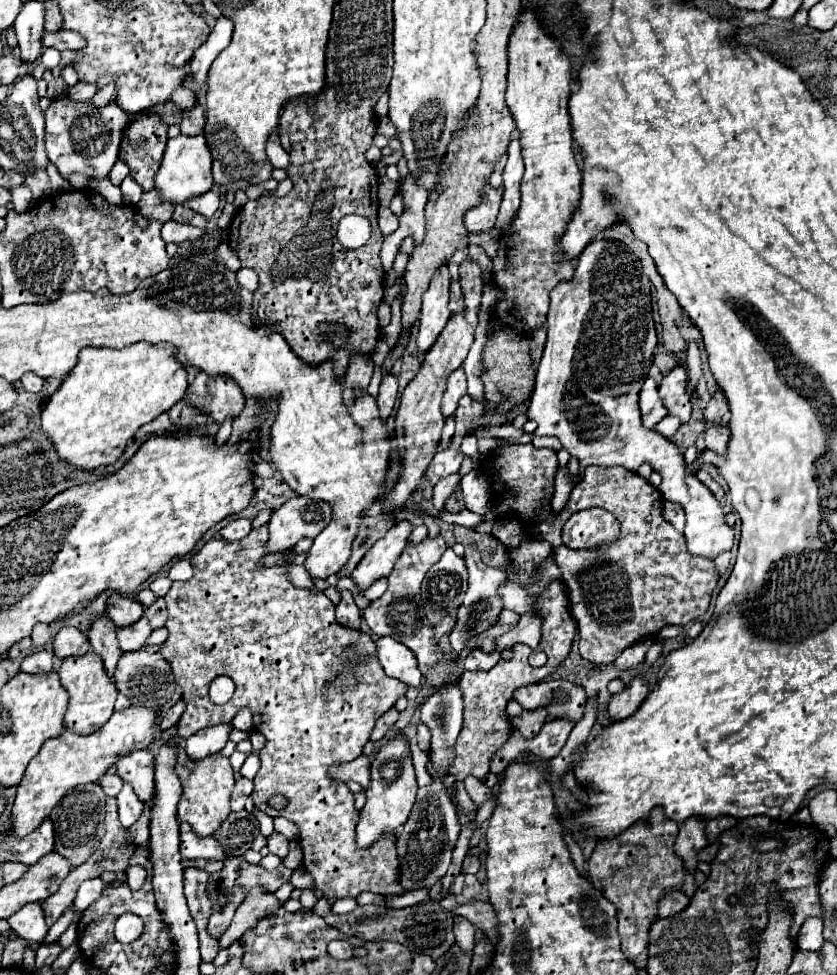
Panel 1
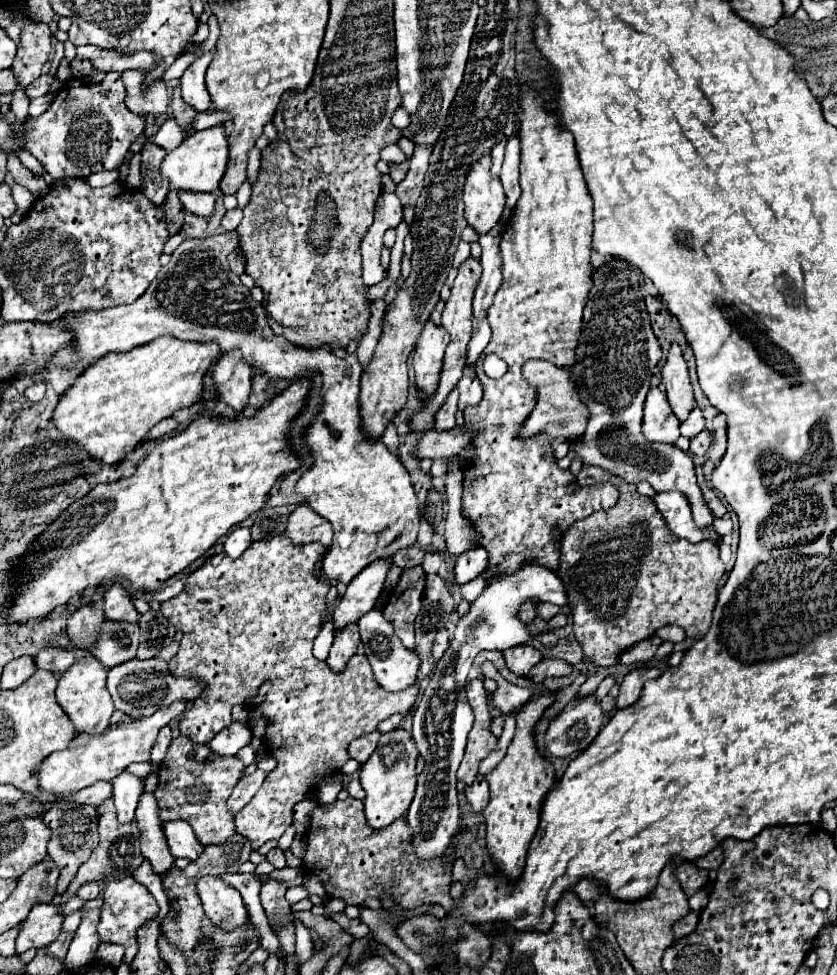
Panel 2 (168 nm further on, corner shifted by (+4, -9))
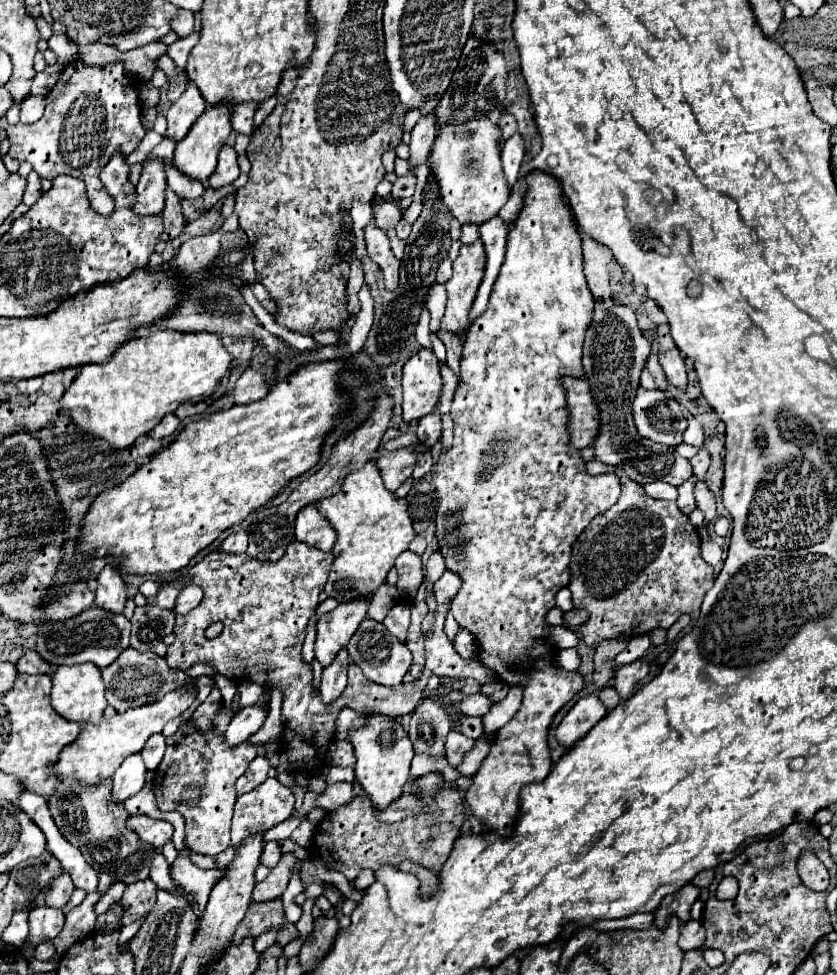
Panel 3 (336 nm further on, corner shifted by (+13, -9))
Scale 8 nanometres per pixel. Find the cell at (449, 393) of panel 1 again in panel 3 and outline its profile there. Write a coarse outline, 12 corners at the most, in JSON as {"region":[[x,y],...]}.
{"region":[[438,409],[418,421],[416,435],[426,447],[442,437]]}

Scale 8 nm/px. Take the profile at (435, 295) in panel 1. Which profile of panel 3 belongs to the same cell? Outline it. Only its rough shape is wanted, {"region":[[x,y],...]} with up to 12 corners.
{"region":[[438,357],[406,361],[404,423],[434,411],[442,389]]}

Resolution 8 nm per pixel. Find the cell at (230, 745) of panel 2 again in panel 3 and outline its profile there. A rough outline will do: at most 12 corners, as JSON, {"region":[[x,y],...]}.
{"region":[[258,703],[242,707],[228,725],[228,745],[238,745],[254,735],[268,715]]}

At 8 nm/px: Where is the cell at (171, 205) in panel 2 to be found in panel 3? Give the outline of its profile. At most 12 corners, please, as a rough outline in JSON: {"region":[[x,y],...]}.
{"region":[[166,189],[164,233],[174,239],[182,233],[184,219],[178,195]]}

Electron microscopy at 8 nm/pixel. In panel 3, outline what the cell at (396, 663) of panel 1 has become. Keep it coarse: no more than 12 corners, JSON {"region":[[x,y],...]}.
{"region":[[366,619],[348,643],[368,681],[400,685],[410,649]]}

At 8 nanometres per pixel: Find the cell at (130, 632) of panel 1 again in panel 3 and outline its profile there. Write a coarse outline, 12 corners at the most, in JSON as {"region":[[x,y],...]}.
{"region":[[92,605],[46,621],[36,653],[104,669],[126,647],[130,621]]}

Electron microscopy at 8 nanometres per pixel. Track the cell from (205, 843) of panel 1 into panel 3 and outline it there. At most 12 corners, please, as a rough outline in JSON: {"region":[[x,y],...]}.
{"region":[[130,815],[126,827],[142,843],[158,849],[170,841],[174,827],[168,821]]}

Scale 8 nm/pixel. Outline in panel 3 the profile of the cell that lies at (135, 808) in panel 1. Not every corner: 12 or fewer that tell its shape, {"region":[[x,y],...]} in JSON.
{"region":[[130,755],[114,773],[112,797],[124,803],[144,787],[142,755]]}

